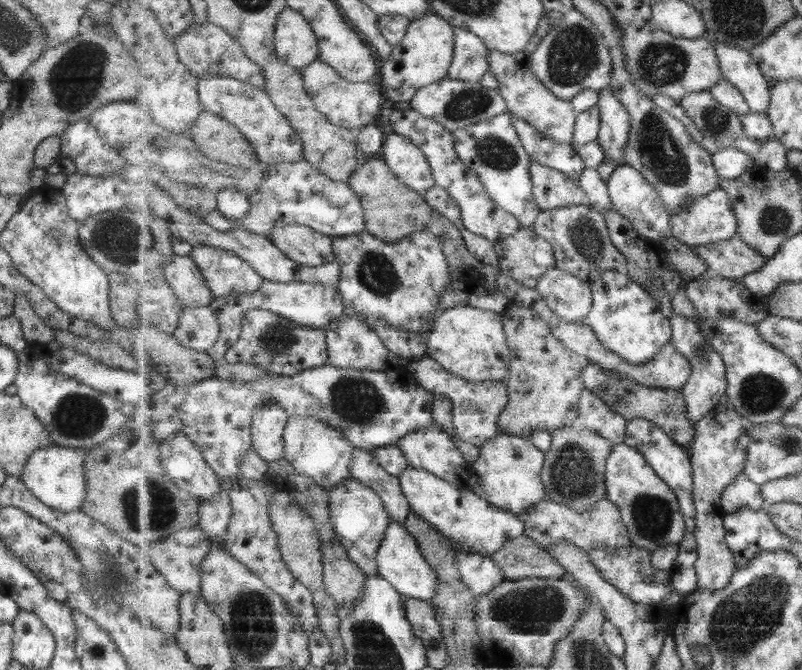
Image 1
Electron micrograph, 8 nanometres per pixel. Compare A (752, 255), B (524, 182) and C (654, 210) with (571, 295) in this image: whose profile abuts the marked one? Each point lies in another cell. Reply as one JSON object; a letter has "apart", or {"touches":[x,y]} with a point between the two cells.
{"A":"apart","B":"apart","C":"apart"}

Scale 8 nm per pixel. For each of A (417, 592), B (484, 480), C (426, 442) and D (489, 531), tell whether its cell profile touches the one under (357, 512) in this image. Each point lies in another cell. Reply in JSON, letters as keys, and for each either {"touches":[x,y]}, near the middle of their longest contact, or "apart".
{"A":{"touches":[379,548]},"B":"apart","C":"apart","D":"apart"}

